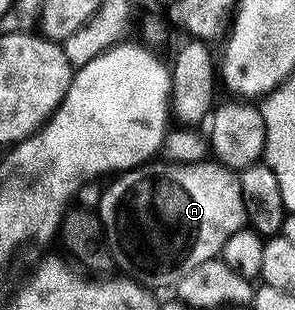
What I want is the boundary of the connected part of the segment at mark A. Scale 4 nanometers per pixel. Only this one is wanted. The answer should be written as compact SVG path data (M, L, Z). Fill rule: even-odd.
M219 161L156 162L117 174L98 206L102 239L113 264L124 259L127 274L148 289L171 288L202 261L217 258L222 245L246 223L237 172Z

